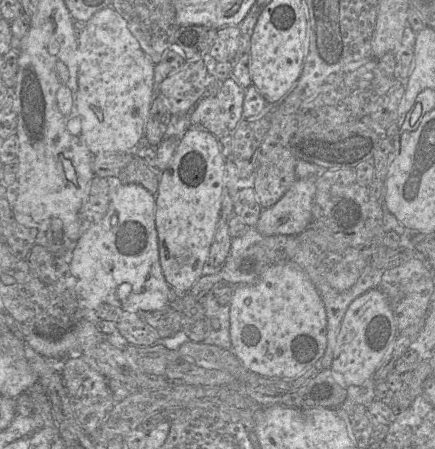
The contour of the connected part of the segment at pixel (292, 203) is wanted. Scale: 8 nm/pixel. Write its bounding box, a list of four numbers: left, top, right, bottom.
[255,176,317,236]

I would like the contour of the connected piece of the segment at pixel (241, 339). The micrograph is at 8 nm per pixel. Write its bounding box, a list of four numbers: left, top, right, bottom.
[231,261,327,379]

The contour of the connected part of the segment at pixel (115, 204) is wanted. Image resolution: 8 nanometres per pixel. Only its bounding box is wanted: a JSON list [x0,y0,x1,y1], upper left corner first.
[70,183,173,322]

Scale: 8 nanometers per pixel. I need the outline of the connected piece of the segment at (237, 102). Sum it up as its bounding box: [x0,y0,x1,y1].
[189,76,246,138]

